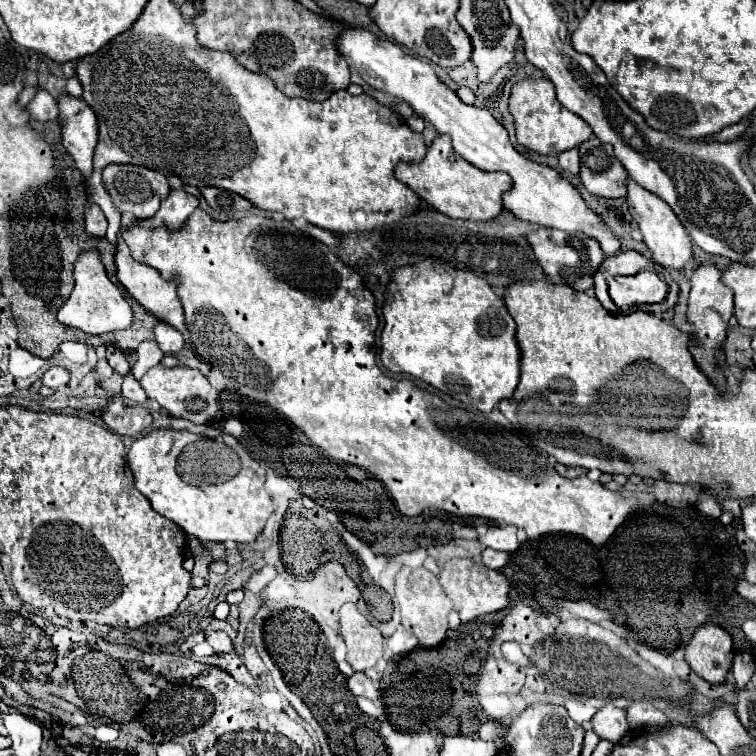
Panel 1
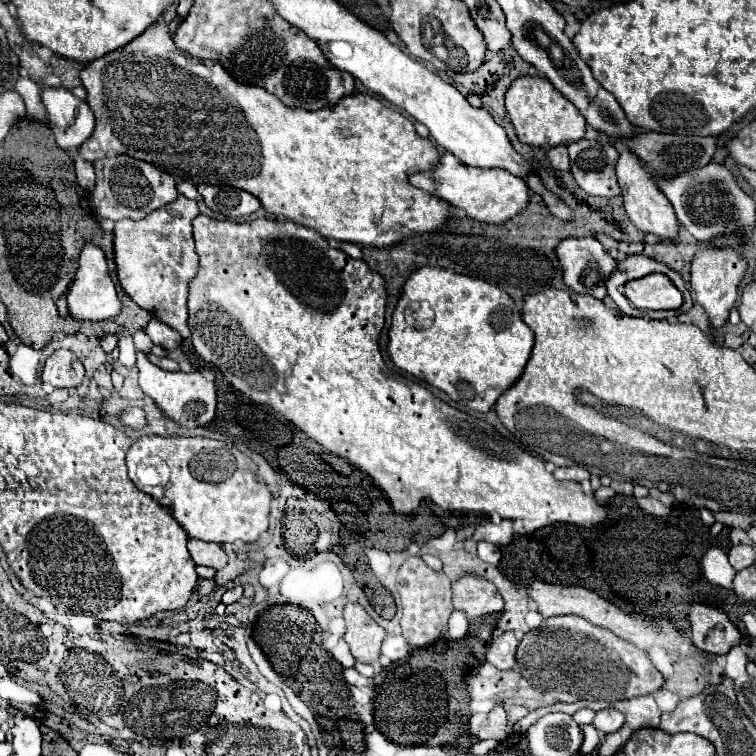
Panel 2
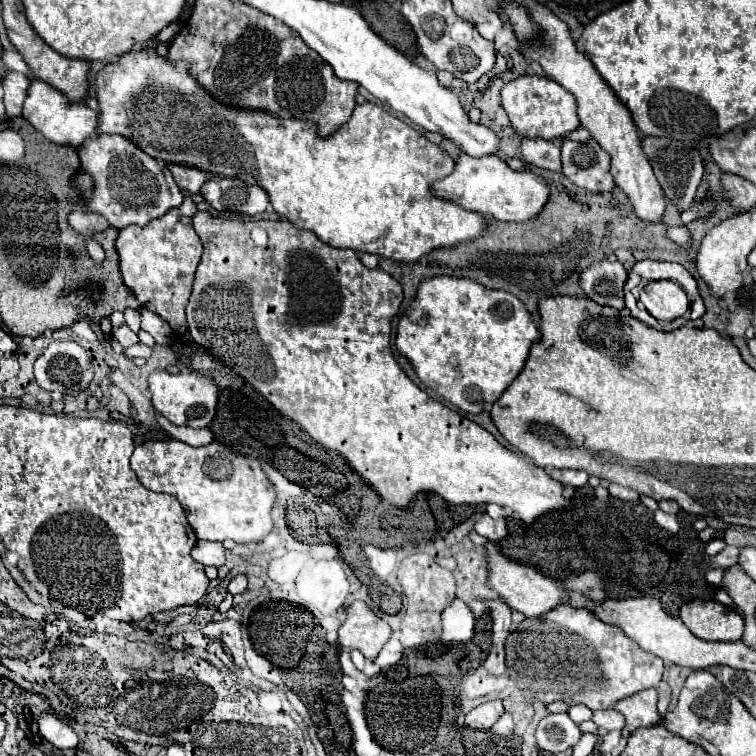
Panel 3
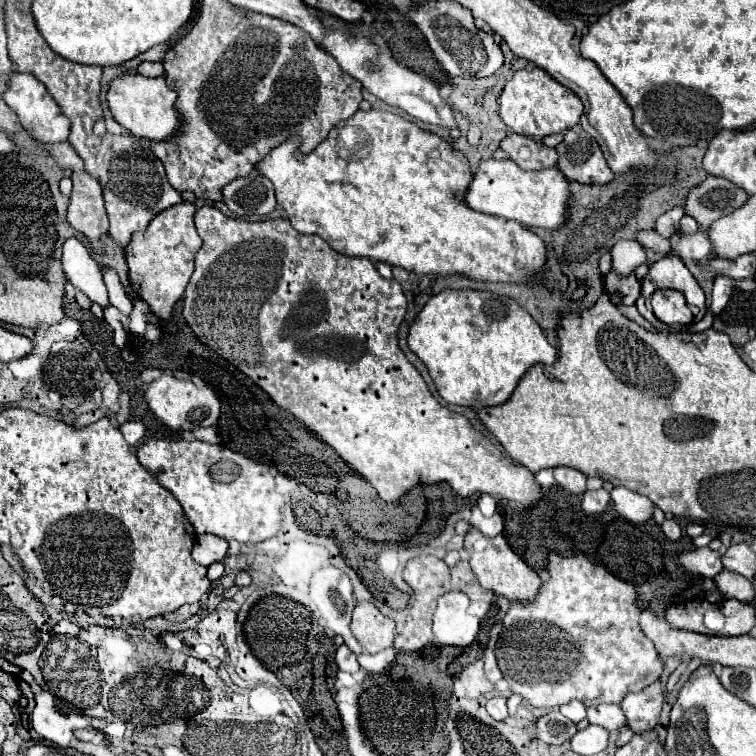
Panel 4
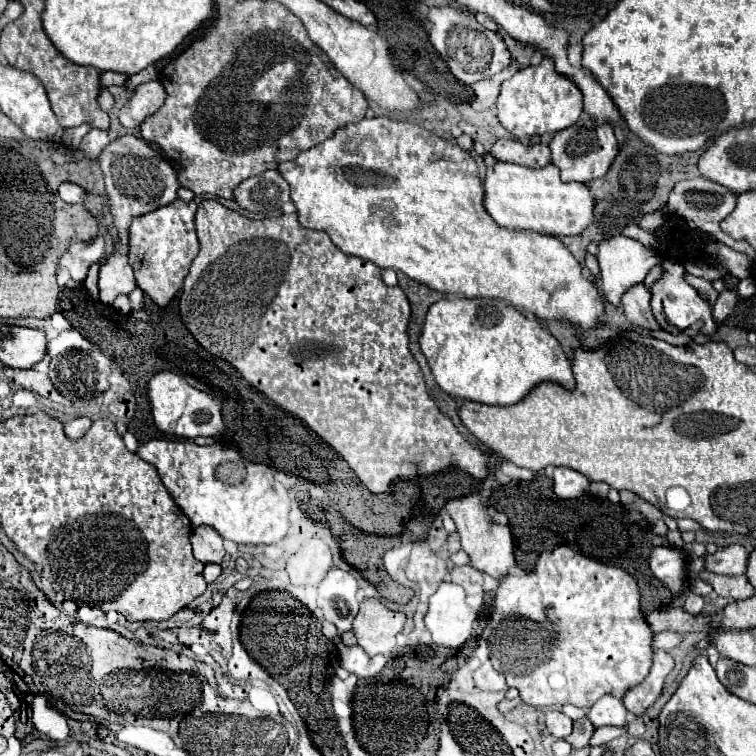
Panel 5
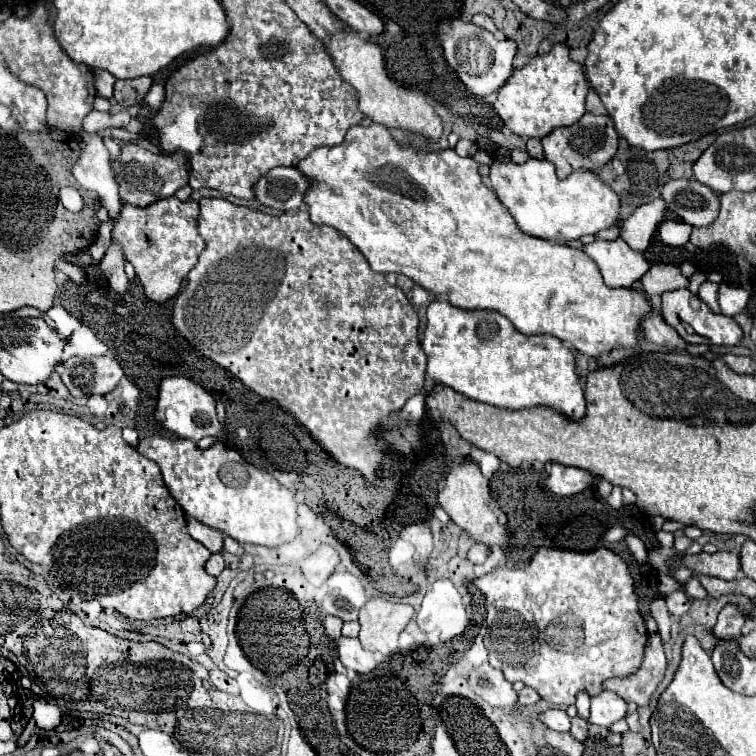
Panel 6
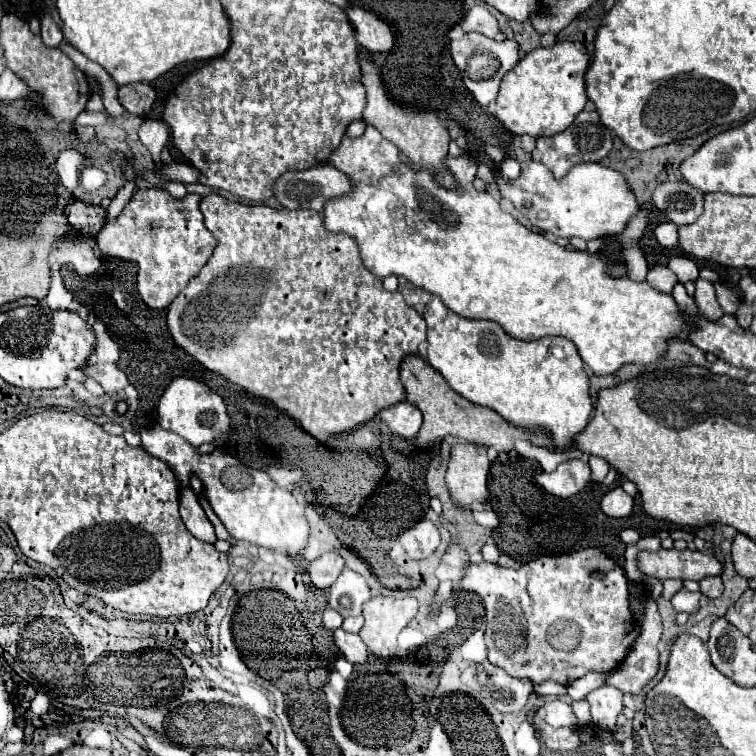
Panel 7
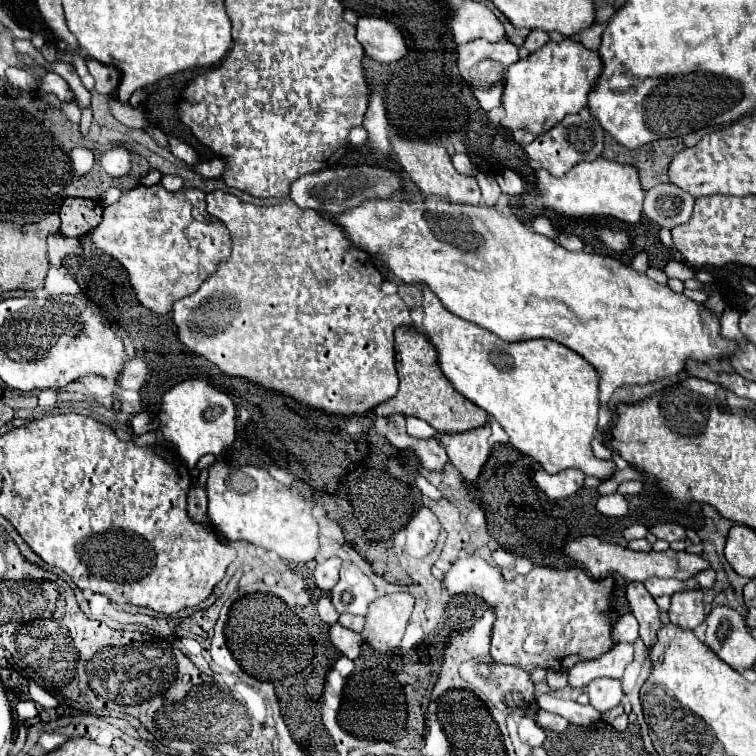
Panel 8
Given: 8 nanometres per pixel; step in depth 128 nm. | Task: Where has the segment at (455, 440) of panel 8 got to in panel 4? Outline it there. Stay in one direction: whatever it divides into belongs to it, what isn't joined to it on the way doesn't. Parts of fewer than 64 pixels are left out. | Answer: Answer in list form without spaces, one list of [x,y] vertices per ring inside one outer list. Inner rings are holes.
[[[470,526],[468,534],[464,536],[464,550],[470,556],[470,568],[476,574],[478,582],[484,588],[494,590],[496,594],[504,596],[506,600],[520,600],[520,602],[528,602],[536,596],[538,588],[542,586],[542,580],[538,578],[538,574],[528,568],[520,556],[516,556],[506,540],[504,534],[498,536],[484,536],[478,528]]]

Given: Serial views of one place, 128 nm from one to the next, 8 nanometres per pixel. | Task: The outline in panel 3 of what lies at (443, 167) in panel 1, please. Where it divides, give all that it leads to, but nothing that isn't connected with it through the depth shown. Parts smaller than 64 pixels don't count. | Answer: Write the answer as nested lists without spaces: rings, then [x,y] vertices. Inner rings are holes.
[[[466,154],[458,158],[456,168],[450,176],[432,184],[432,192],[442,200],[460,204],[470,212],[482,214],[484,218],[494,218],[504,222],[534,220],[534,216],[538,216],[538,212],[546,206],[546,200],[550,198],[550,186],[542,176],[530,170],[522,170],[522,172],[512,170],[504,160],[496,156],[472,158]]]

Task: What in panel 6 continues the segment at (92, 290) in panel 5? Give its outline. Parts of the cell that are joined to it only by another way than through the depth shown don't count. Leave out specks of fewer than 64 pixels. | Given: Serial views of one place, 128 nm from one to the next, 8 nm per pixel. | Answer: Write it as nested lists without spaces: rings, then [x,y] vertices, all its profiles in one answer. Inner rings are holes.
[[[110,218],[108,222],[104,222],[100,228],[98,228],[98,234],[96,234],[96,240],[94,244],[90,246],[90,252],[92,252],[92,258],[96,262],[102,260],[102,256],[106,254],[108,246],[110,246],[110,234],[112,234],[112,226],[114,226],[114,220]]]

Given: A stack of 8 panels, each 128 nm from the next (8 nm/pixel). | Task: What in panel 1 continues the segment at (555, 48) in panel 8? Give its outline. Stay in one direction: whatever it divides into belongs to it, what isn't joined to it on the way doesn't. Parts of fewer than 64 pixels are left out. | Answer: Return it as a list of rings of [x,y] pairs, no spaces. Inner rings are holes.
[[[526,78],[516,82],[512,86],[508,106],[510,114],[514,116],[518,144],[538,154],[560,154],[564,150],[580,146],[592,136],[592,128],[578,114],[558,104],[558,98],[554,94],[554,84],[548,78]]]

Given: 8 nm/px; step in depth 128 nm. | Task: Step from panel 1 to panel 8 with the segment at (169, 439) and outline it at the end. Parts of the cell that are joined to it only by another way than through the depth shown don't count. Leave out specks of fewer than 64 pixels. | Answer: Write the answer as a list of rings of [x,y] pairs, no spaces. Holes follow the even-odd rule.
[[[216,462],[208,468],[206,494],[208,516],[220,536],[226,536],[228,540],[248,540],[294,564],[308,564],[316,558],[320,542],[312,504],[304,496],[294,494],[290,488],[276,482],[268,472],[258,472],[250,488],[234,488],[234,470],[226,462]],[[288,522],[294,522],[294,528],[288,528]]]

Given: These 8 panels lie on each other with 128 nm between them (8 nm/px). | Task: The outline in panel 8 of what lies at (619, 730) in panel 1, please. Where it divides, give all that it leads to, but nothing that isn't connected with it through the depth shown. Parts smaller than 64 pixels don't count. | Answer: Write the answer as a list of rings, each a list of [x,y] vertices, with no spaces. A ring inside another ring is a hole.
[[[598,678],[586,686],[586,692],[590,696],[590,704],[598,712],[606,712],[620,704],[622,700],[622,684],[616,678]]]

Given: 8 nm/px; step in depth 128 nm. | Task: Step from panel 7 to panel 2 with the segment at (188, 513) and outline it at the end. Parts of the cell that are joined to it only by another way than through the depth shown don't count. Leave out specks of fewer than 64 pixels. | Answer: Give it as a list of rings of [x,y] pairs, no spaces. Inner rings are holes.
[[[192,538],[188,540],[187,548],[196,564],[210,566],[216,570],[226,566],[226,554],[220,544]]]

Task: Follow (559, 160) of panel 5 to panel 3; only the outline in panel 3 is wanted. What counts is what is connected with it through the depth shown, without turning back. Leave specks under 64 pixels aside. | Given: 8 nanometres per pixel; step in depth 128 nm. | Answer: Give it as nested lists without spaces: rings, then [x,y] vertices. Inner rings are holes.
[[[562,142],[562,172],[576,186],[590,192],[606,192],[614,186],[610,176],[610,156],[594,142]]]

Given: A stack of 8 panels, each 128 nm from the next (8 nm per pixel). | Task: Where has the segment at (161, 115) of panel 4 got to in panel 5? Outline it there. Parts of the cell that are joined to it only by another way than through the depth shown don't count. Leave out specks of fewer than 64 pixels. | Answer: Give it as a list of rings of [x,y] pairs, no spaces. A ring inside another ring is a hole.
[[[158,80],[140,84],[130,102],[120,110],[120,124],[124,128],[138,128],[146,116],[152,116],[166,100],[166,90]]]

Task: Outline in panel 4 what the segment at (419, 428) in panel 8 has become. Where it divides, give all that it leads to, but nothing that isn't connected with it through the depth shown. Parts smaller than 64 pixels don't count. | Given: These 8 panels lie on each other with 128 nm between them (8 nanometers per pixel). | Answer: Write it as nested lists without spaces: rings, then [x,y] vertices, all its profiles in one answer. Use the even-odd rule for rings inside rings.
[[[468,290],[468,296],[458,292],[440,292],[432,296],[418,314],[418,320],[410,326],[408,346],[426,364],[440,396],[448,404],[470,408],[504,404],[532,366],[552,366],[558,360],[558,350],[546,340],[544,332],[526,310],[522,310],[508,296],[498,296],[484,290]]]

